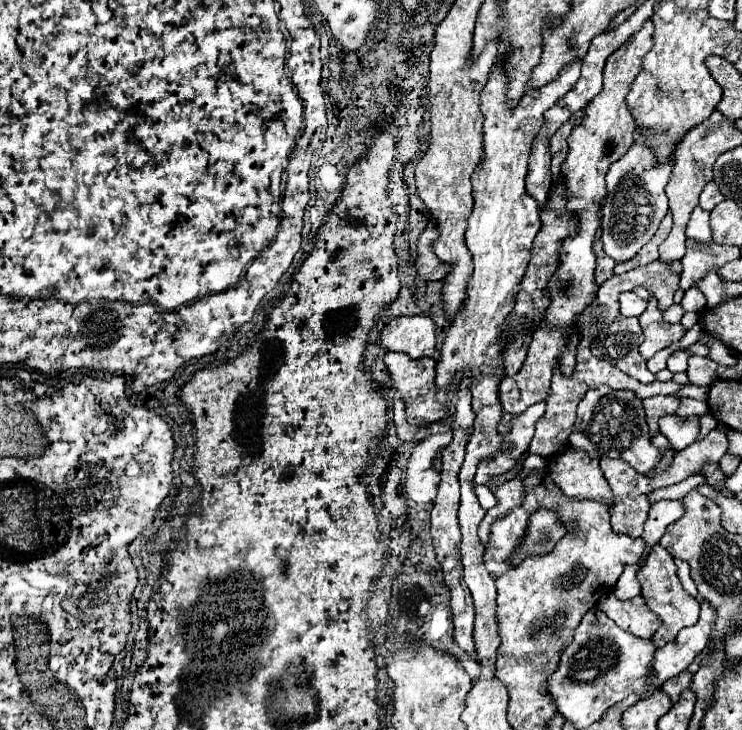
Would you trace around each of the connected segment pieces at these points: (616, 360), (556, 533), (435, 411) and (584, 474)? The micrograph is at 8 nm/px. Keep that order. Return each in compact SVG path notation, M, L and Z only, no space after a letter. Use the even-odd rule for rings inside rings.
M619 315L615 323L611 323L603 335L593 345L593 355L605 359L619 367L625 375L641 381L651 383L655 375L647 369L645 359L639 355L639 345L643 343L643 331L637 323L637 317L623 317Z
M535 511L527 525L527 539L523 539L523 547L511 555L511 565L523 563L527 555L545 555L555 543L559 543L559 539L563 539L563 535L567 535L567 527L555 511Z
M385 353L383 357L389 377L393 381L393 387L401 393L401 399L405 403L405 417L411 425L427 425L433 421L441 421L447 415L447 409L437 401L437 387L435 387L435 361L425 359L409 359L409 355L403 353Z
M567 449L555 463L549 465L549 477L561 487L567 497L573 499L593 499L599 503L609 503L613 499L611 487L605 481L599 459L589 457L583 449Z

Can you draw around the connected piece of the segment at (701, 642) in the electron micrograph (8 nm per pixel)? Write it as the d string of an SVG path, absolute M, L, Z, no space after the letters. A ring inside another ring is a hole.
M701 603L701 617L697 625L681 629L673 643L667 643L655 651L655 659L647 675L651 679L651 687L661 687L667 679L679 675L693 663L695 655L699 655L699 651L703 651L709 643L713 621L715 609L709 603Z

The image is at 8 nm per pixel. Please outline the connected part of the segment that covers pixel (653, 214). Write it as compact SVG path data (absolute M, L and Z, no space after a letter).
M643 135L615 165L611 165L607 173L609 195L605 199L601 217L601 241L605 253L617 263L633 259L639 249L649 243L651 235L655 235L659 223L667 215L669 207L665 197L665 185L671 177L671 171L673 163L655 163L653 151L643 145Z

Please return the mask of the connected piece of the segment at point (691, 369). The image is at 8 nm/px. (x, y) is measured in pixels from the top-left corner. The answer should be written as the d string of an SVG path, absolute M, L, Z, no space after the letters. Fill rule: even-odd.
M691 355L689 357L689 367L687 367L687 375L689 381L697 387L709 387L713 383L713 377L716 375L717 363L713 363L707 357L699 357L699 355Z

